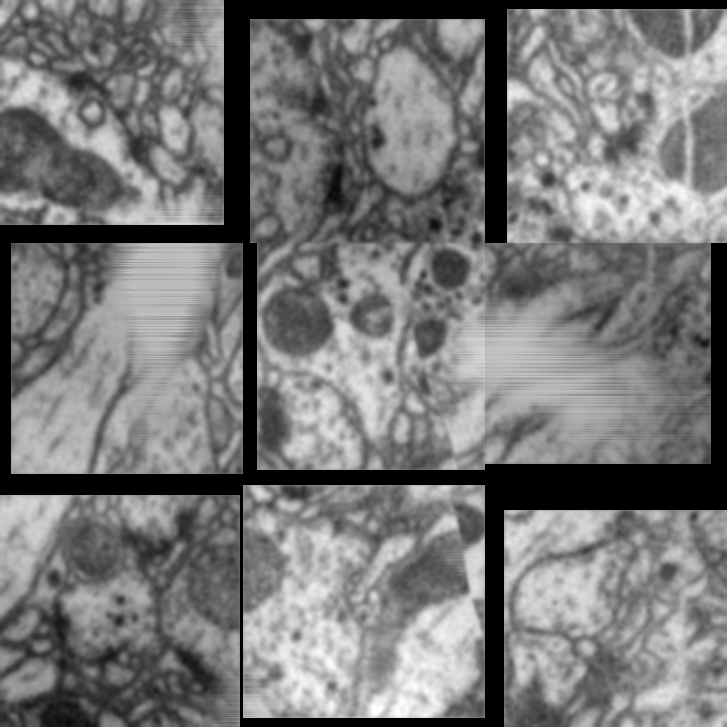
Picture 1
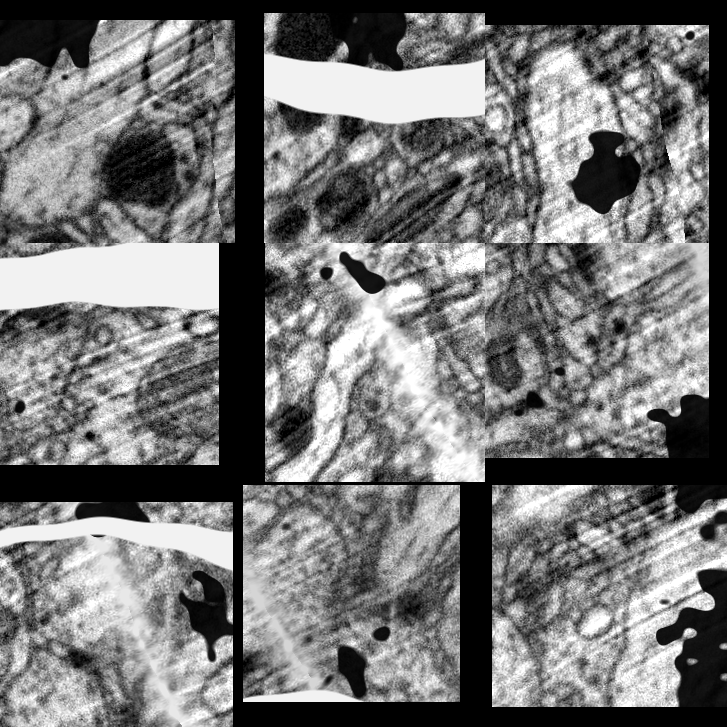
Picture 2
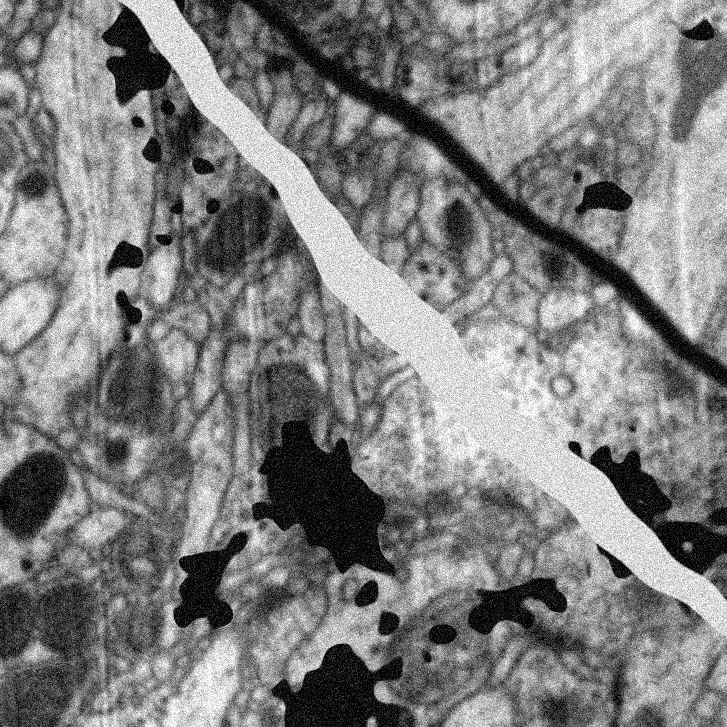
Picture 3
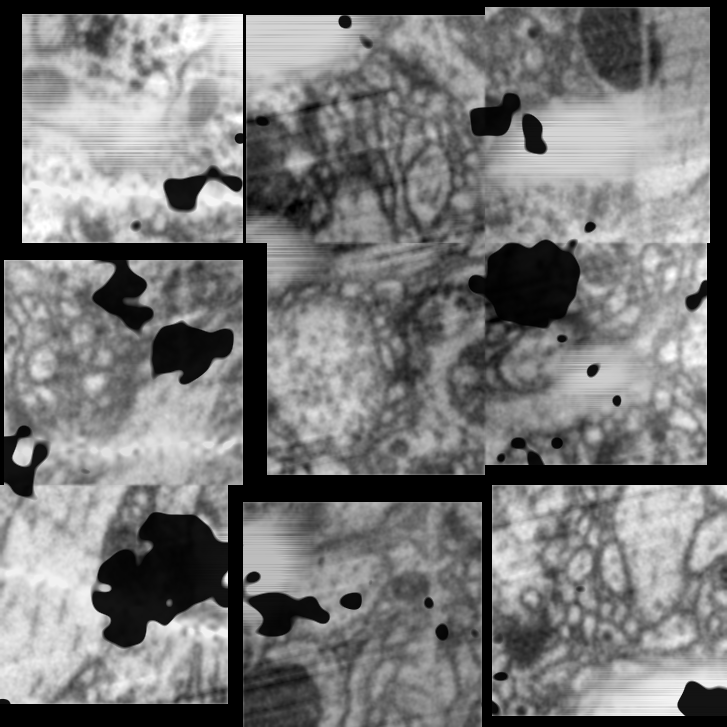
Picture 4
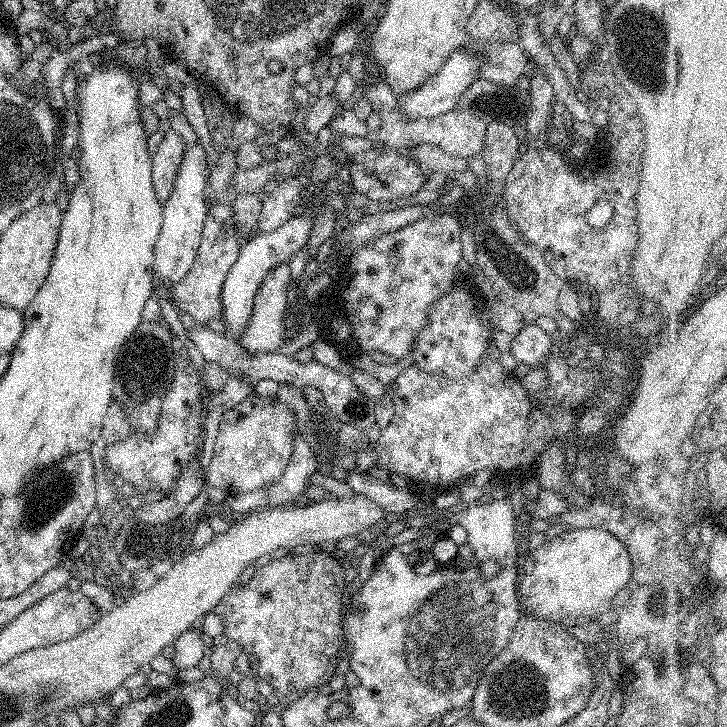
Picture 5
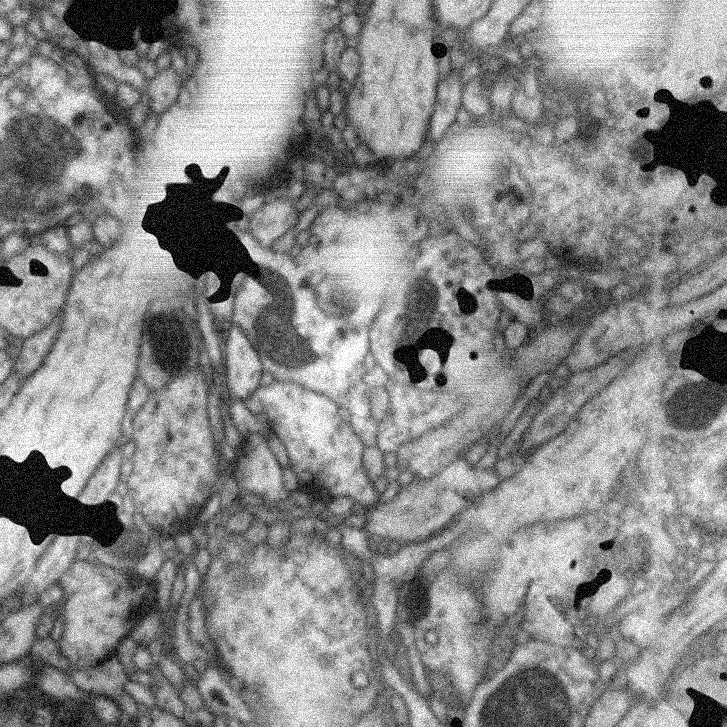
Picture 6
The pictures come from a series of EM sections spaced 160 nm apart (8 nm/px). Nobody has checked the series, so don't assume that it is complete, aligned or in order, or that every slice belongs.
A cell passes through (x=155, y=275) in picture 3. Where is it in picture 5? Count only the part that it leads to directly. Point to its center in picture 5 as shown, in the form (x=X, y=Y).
(x=183, y=213)

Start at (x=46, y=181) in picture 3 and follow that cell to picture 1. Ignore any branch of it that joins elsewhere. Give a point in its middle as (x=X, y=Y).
(x=29, y=283)

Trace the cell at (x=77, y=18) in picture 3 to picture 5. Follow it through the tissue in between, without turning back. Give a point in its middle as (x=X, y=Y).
(x=51, y=403)

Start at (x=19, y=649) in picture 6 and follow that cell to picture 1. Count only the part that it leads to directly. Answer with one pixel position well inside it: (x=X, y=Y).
(x=19, y=630)

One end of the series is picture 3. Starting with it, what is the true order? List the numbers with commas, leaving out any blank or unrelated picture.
3, 2, 5, 4, 6, 1

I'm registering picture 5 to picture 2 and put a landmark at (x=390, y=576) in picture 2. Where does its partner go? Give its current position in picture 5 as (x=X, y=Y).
(x=667, y=414)

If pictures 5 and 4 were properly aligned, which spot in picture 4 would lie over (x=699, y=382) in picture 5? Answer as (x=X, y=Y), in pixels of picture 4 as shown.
(x=210, y=400)

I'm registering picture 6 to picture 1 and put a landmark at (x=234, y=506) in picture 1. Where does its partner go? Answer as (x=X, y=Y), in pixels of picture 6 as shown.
(x=246, y=494)

